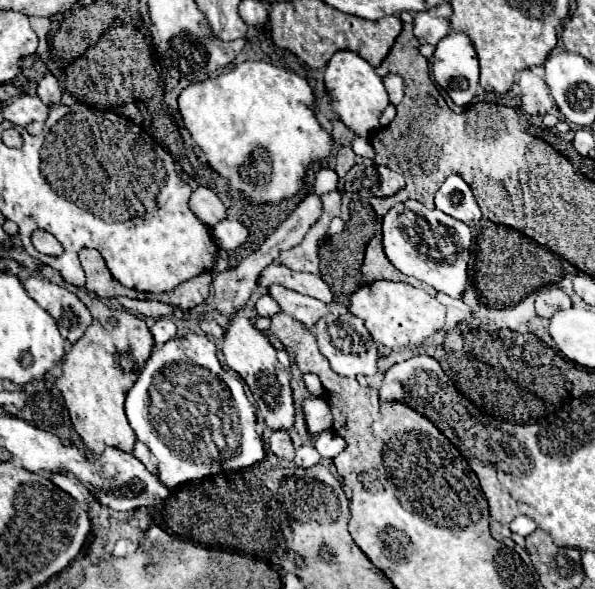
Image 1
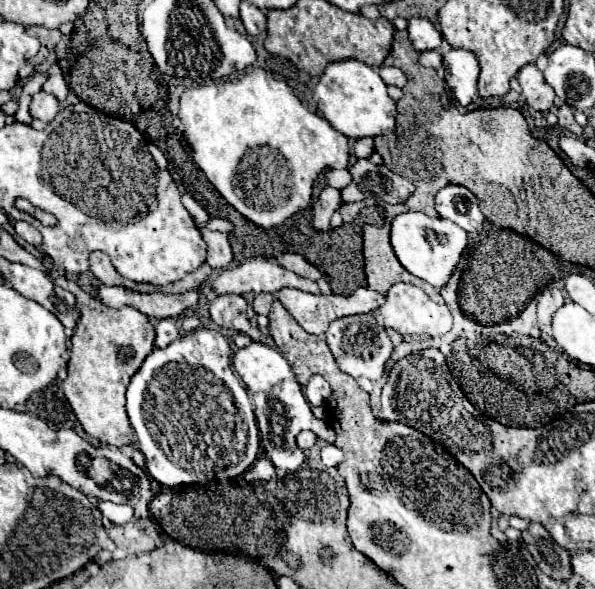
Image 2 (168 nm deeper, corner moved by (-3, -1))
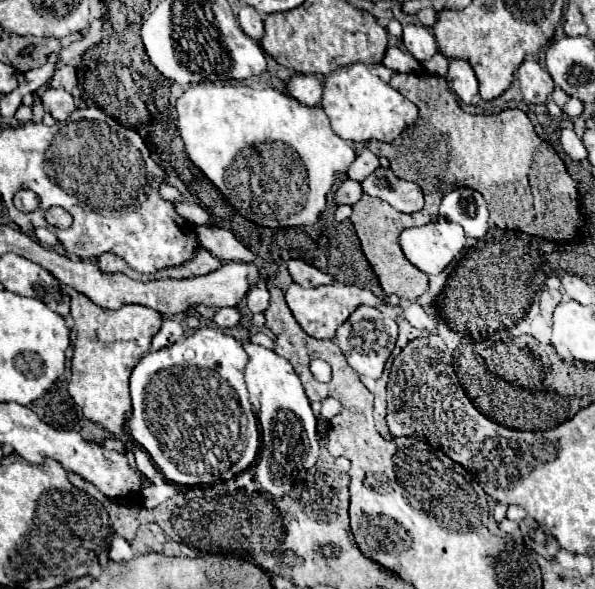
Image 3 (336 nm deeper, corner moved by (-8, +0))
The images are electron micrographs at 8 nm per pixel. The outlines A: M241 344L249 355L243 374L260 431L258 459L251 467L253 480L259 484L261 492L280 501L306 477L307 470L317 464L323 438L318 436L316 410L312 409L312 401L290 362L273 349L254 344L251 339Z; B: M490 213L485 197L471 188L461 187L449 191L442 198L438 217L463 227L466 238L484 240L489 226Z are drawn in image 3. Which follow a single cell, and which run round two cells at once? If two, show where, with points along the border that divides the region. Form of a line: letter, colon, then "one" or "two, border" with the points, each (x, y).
A: one
B: one

